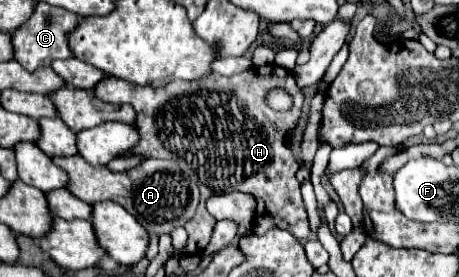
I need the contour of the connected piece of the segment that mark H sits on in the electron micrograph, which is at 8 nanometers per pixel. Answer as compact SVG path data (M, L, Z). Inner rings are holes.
M266 64L266 66L254 66L248 68L242 74L234 76L220 76L220 74L208 74L200 78L198 82L170 82L170 86L164 88L150 88L150 86L136 86L132 82L120 80L120 78L104 78L100 86L94 86L92 90L96 98L108 104L130 104L136 110L136 130L140 130L140 142L136 144L136 150L128 150L128 154L120 156L142 156L142 158L176 158L182 170L192 170L196 174L196 182L200 182L200 204L196 210L196 216L186 222L186 232L188 232L188 242L182 250L182 254L198 254L206 248L212 236L214 228L214 218L206 210L206 200L216 192L226 194L230 190L240 190L254 194L258 200L258 218L254 226L254 234L264 234L266 232L266 216L270 214L272 220L276 220L276 226L288 228L296 238L306 240L310 236L310 226L308 226L308 214L302 204L300 196L300 184L296 180L296 170L298 170L298 160L292 156L290 148L286 146L286 134L294 128L300 108L304 102L304 96L300 88L296 86L294 74L286 68L280 68L276 64ZM282 88L292 96L292 108L286 112L276 112L270 106L264 104L264 96L274 90Z

